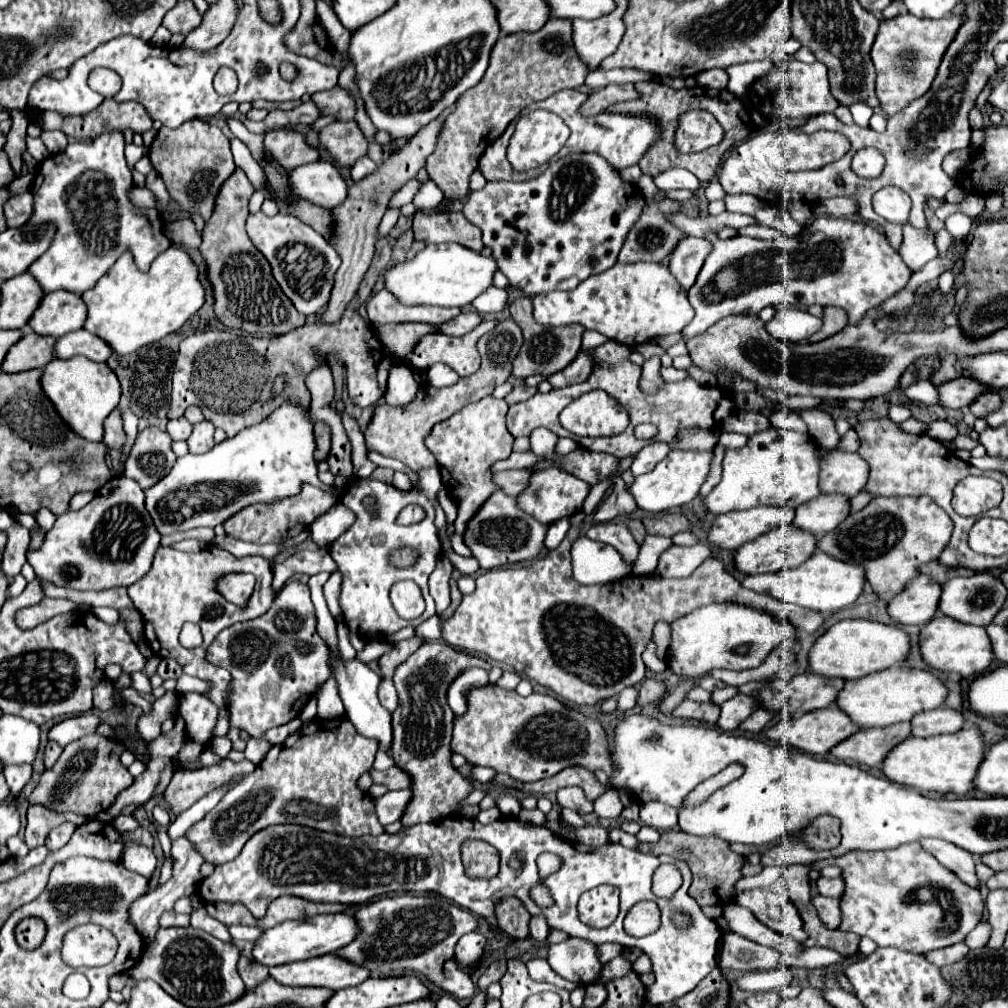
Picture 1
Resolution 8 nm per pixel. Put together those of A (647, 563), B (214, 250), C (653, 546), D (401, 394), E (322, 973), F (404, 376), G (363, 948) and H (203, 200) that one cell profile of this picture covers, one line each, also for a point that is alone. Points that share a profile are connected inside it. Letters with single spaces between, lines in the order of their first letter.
A C
B
D F
E
G
H

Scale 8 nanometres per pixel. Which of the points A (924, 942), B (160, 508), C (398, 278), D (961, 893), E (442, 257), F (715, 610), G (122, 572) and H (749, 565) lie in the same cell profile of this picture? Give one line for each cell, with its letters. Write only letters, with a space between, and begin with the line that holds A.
A D
B
C E
F
G
H

